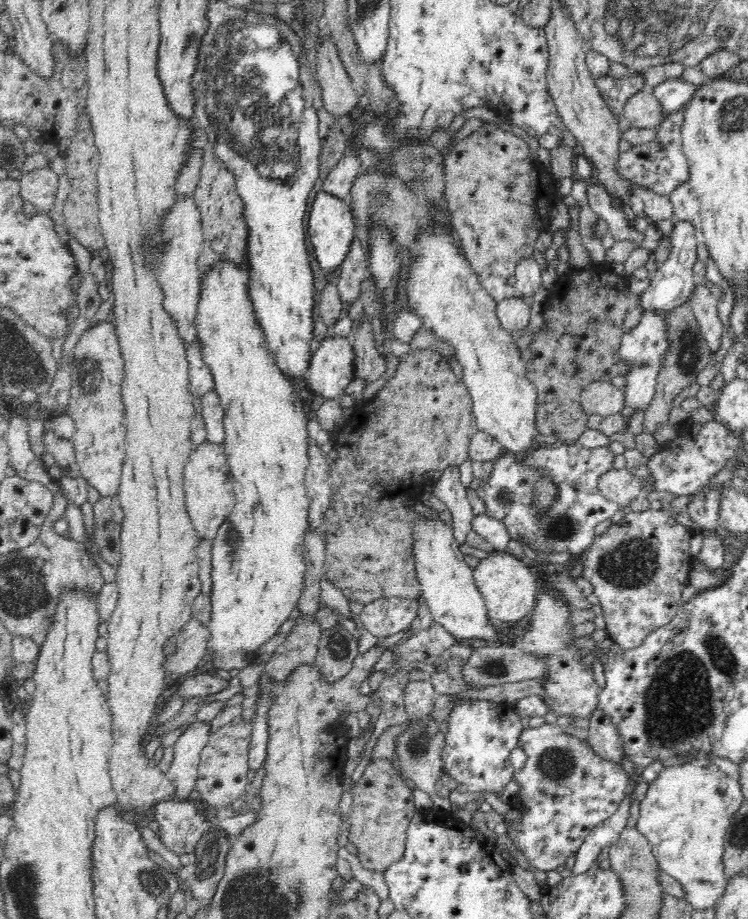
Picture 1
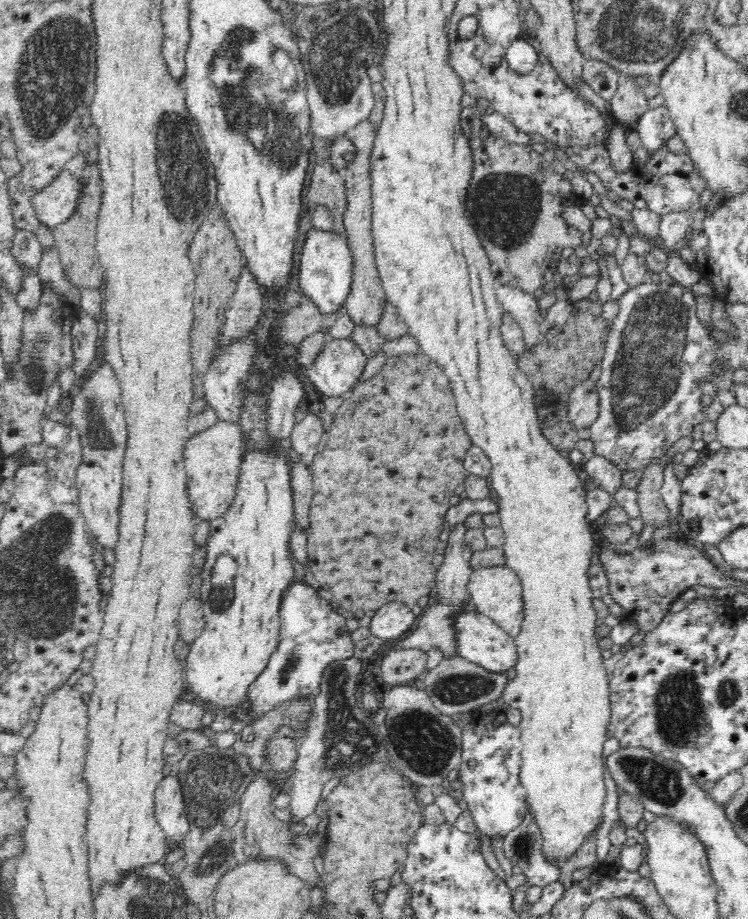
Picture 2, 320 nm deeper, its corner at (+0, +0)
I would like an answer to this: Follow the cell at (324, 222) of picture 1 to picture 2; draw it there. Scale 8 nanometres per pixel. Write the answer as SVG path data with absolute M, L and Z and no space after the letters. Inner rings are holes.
M312 228L301 255L298 279L303 296L310 299L322 315L339 313L345 307L353 282L353 257L346 236L334 230L324 232Z

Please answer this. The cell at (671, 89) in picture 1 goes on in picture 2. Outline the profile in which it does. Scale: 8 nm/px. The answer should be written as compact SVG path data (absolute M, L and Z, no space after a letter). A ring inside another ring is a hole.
M664 104L655 109L647 109L639 118L636 131L639 133L639 143L650 156L666 148L667 141L677 134Z

